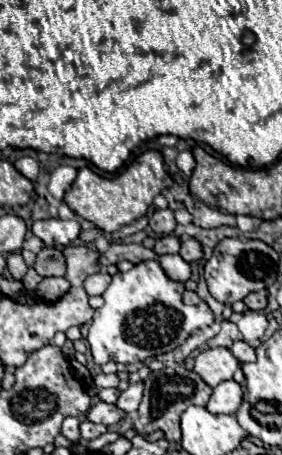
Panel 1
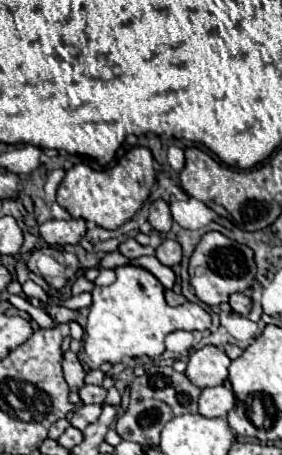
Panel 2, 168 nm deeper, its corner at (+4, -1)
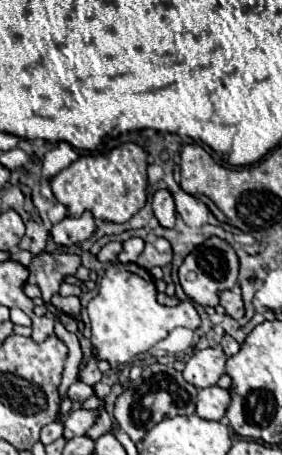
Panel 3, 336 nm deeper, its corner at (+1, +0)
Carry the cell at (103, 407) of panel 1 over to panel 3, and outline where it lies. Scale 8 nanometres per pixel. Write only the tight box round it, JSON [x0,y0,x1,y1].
[63,409,99,439]

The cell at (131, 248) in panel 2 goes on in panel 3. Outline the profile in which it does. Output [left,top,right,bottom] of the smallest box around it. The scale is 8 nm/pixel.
[97,241,123,263]

